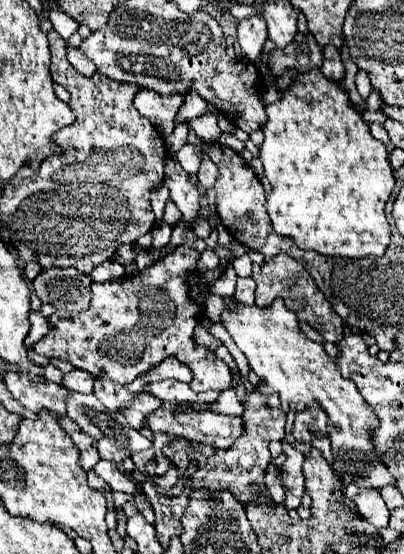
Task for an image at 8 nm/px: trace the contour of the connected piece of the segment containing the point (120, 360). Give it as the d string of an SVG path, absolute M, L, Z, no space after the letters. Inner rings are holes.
M179 245L169 255L149 265L145 271L135 273L135 277L113 279L109 283L93 283L91 285L93 299L91 299L89 309L79 315L69 315L63 311L55 311L53 315L49 315L47 317L49 333L33 345L33 351L49 359L57 357L57 359L69 361L75 369L89 371L93 377L107 377L121 385L127 385L139 375L147 373L149 369L153 369L153 365L159 365L165 357L175 355L181 363L189 365L189 369L193 371L193 381L189 383L193 391L203 393L203 391L231 389L229 367L221 359L217 359L211 349L197 347L193 343L193 329L197 325L201 307L189 299L187 271L195 269L197 259L199 259L199 253L195 249L191 249L189 245Z

